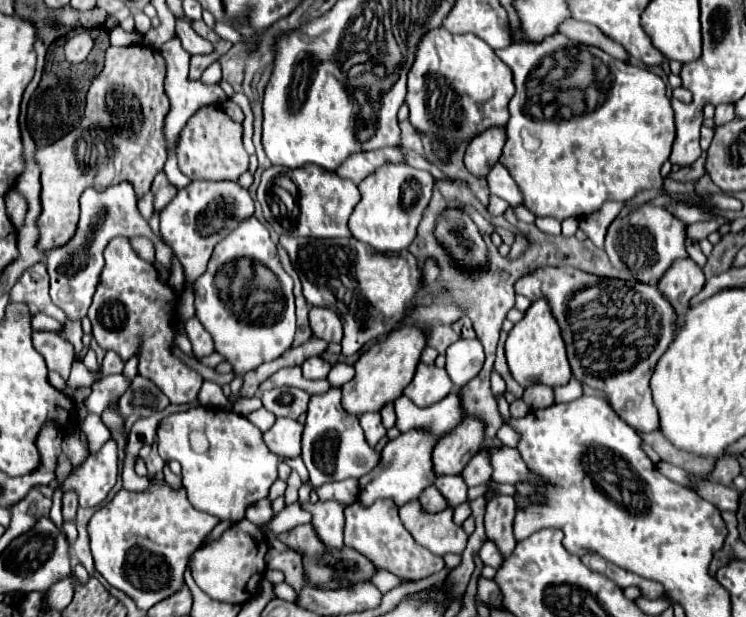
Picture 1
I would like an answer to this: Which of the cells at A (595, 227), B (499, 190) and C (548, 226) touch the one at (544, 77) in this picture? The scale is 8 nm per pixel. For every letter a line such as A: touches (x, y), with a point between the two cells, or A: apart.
A: touches (601, 206)
B: touches (513, 180)
C: touches (550, 216)

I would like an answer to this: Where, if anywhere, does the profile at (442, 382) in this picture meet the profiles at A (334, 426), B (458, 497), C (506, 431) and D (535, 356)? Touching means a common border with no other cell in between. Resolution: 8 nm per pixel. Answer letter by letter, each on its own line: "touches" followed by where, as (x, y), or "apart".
A: apart
B: apart
C: apart
D: apart

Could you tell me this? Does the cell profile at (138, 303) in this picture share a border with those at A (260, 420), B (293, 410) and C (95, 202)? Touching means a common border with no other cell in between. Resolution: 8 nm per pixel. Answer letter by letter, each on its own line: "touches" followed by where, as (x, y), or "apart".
A: apart
B: apart
C: touches (102, 268)

